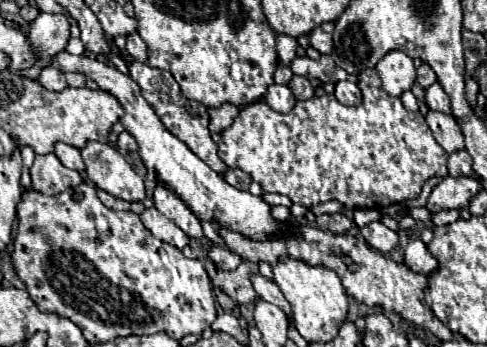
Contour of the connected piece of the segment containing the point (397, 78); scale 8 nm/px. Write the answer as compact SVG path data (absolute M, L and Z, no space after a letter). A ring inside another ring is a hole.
M404 51L386 53L386 57L376 65L376 71L382 79L384 91L392 97L400 97L416 83L414 61Z

